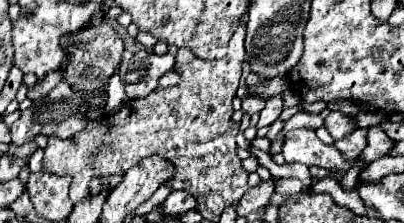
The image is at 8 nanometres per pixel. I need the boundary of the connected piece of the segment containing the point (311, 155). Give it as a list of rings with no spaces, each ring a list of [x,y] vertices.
[[[296,129],[286,133],[282,155],[286,163],[302,163],[302,165],[318,165],[324,169],[340,169],[342,175],[356,161],[344,161],[334,145],[324,145],[314,129]]]

